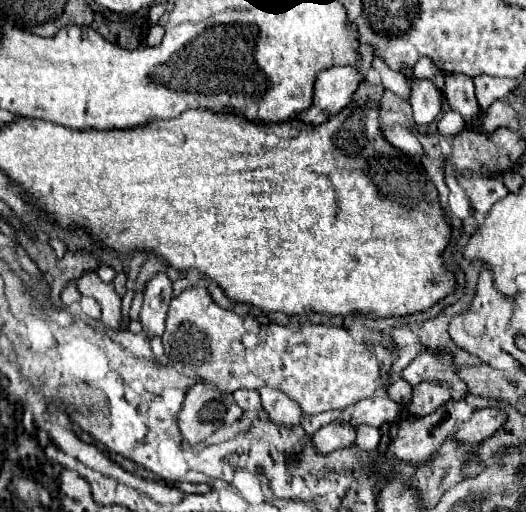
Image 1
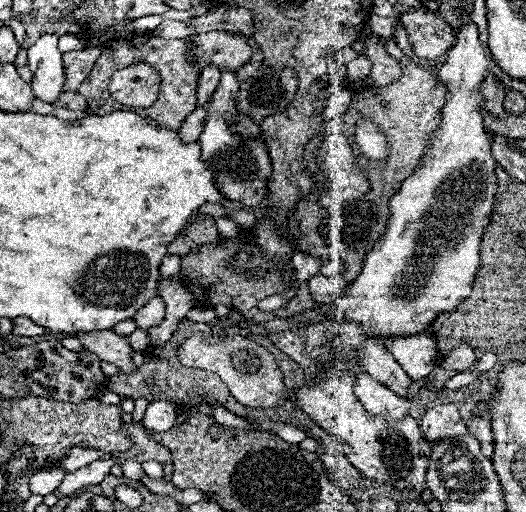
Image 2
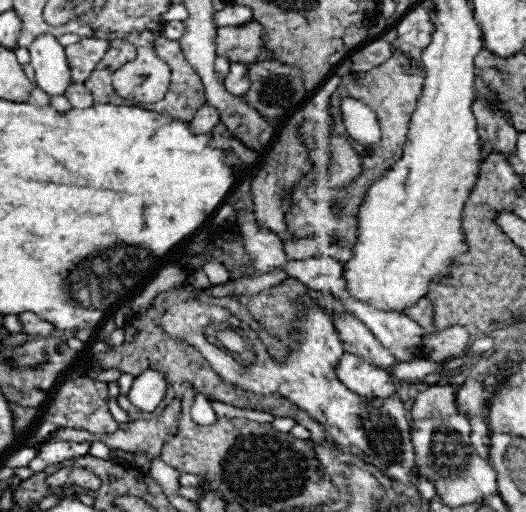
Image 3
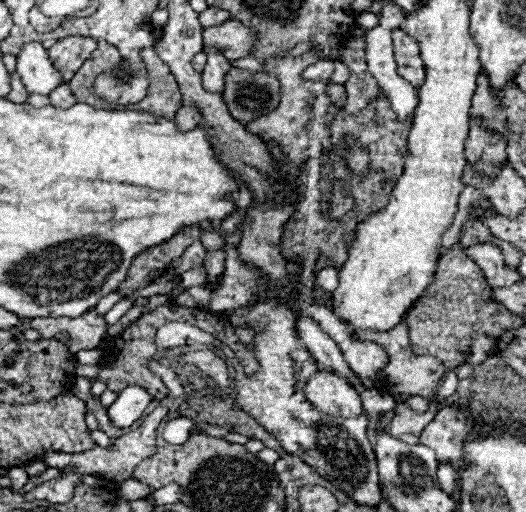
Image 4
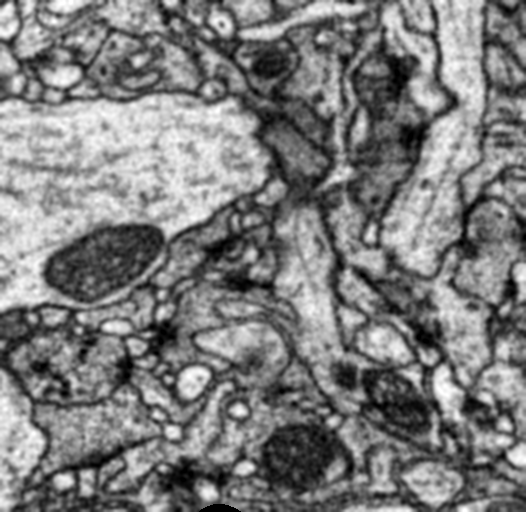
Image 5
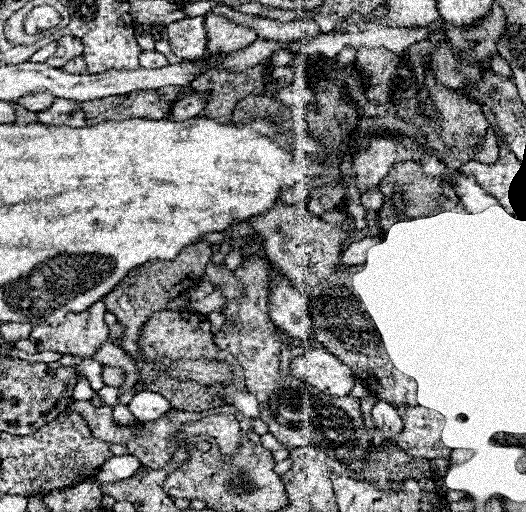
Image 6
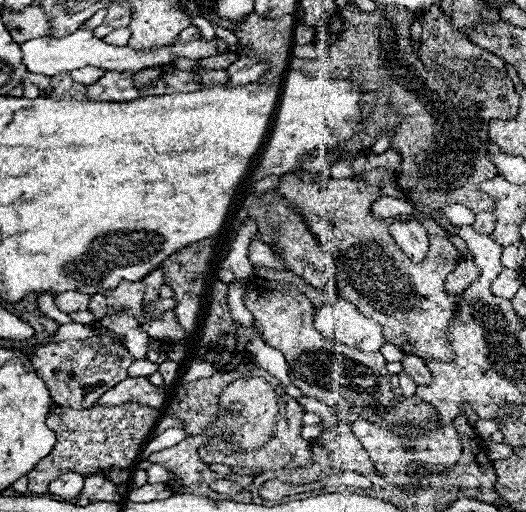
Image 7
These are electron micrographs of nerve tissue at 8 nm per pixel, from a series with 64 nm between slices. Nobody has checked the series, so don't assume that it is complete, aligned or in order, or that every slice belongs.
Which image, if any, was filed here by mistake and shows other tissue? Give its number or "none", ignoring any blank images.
1

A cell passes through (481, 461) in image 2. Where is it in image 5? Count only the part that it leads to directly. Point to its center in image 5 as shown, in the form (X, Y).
(471, 417)

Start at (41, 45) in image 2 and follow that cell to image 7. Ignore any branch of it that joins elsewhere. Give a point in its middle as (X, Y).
(89, 74)

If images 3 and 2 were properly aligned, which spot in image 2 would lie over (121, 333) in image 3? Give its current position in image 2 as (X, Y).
(139, 357)

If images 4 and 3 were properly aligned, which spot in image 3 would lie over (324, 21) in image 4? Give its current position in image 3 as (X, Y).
(342, 8)

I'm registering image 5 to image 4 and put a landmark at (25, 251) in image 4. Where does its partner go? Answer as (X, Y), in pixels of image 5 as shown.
(64, 249)

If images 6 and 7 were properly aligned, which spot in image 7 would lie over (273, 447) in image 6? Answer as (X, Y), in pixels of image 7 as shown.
(303, 406)

